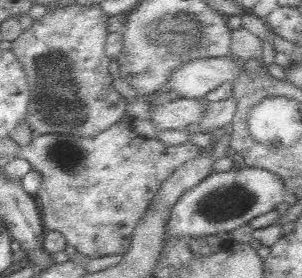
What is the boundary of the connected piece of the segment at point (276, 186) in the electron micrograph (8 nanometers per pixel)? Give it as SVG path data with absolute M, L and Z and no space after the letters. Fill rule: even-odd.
M263 168L231 169L211 173L199 184L190 188L170 208L168 238L195 238L217 234L225 236L256 216L273 210L284 201L285 183L279 176Z

